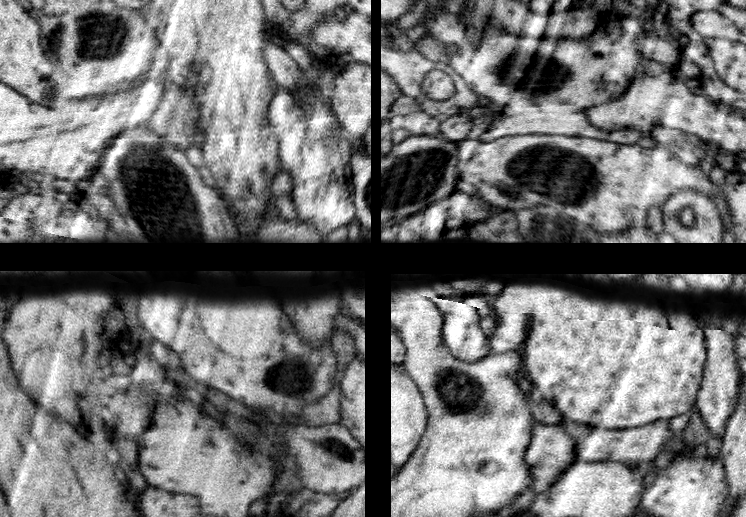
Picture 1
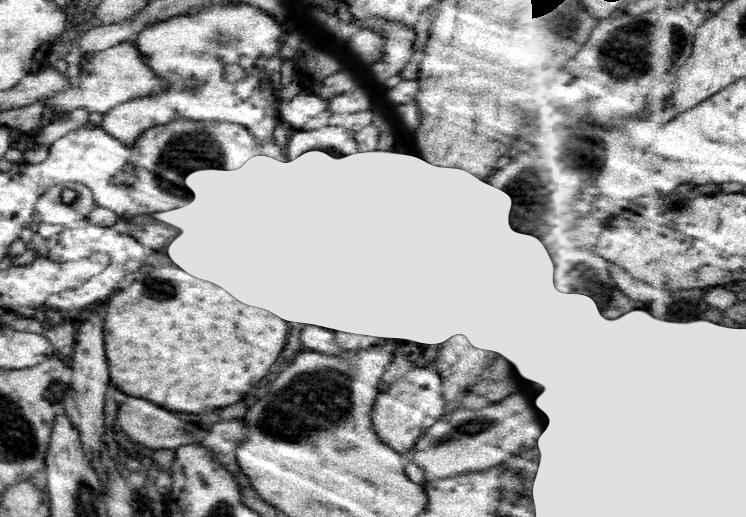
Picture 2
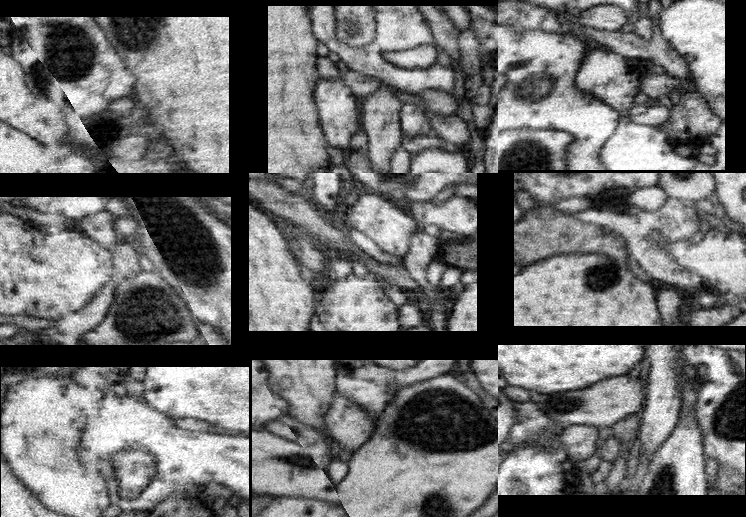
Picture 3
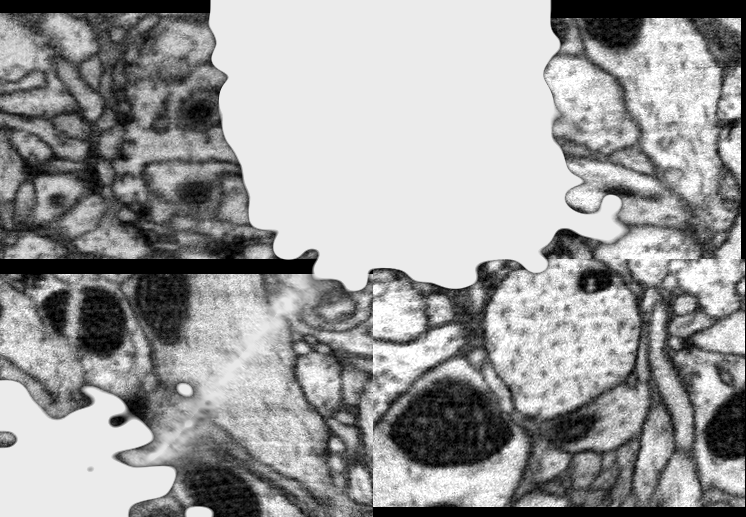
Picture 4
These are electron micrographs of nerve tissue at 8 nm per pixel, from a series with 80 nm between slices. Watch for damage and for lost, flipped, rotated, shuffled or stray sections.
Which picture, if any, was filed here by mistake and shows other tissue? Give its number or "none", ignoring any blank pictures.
none

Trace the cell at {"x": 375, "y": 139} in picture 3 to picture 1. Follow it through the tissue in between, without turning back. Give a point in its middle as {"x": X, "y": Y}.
{"x": 359, "y": 97}

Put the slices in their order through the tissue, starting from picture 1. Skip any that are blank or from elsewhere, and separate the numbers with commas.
1, 2, 3, 4

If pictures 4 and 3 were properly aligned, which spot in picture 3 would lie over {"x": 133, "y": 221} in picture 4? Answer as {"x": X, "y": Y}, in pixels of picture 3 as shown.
{"x": 467, "y": 189}

